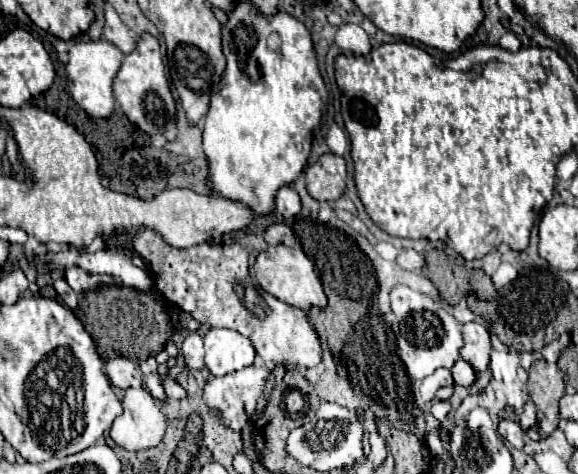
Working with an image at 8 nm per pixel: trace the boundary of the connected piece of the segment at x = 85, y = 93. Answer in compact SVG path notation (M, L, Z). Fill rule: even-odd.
M90 40L90 42L76 42L68 52L68 92L72 100L84 108L92 118L106 118L114 110L114 94L112 94L112 80L120 70L124 54L106 40Z

